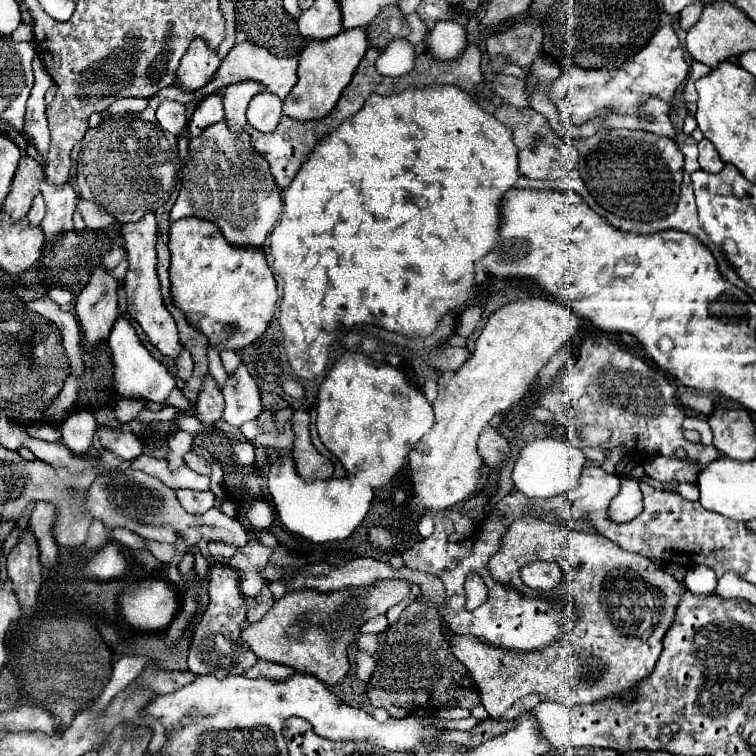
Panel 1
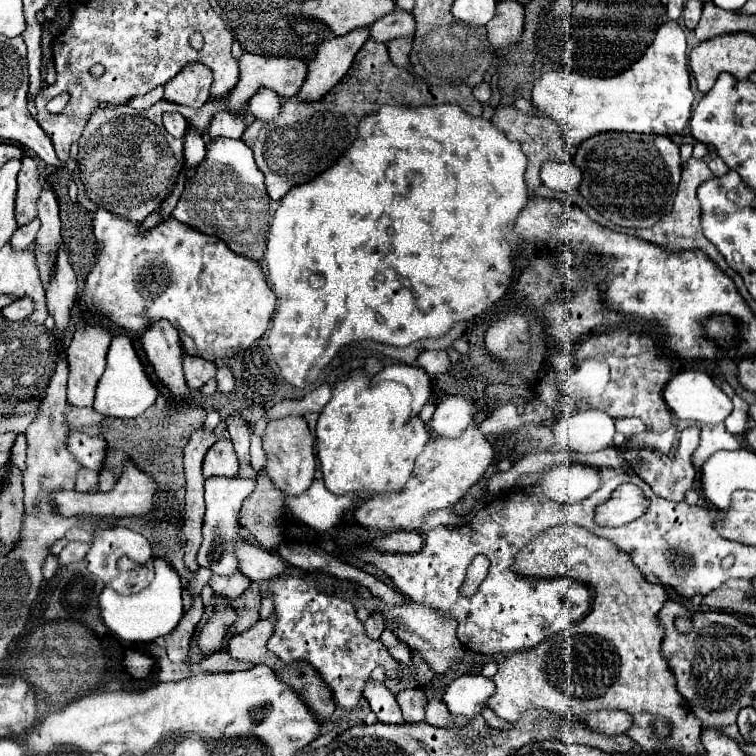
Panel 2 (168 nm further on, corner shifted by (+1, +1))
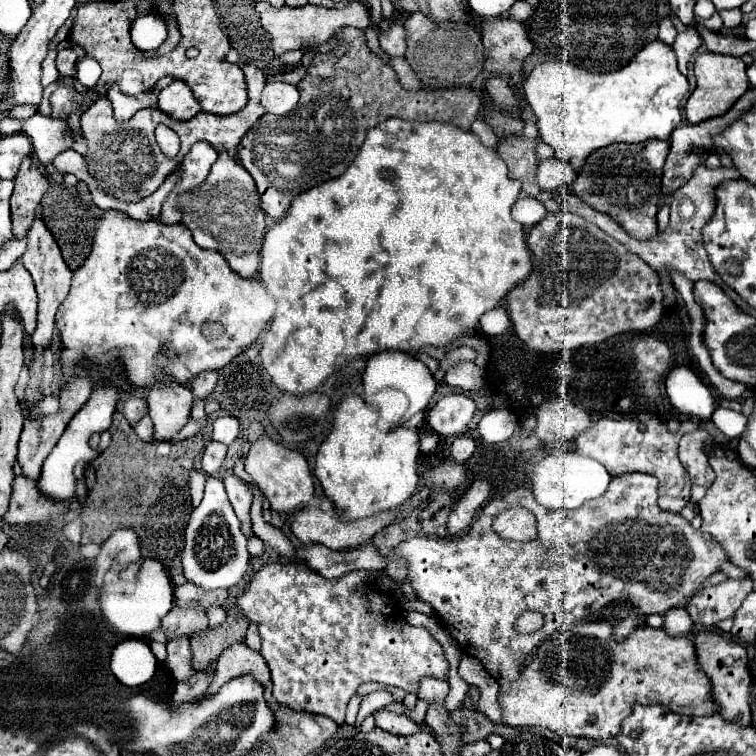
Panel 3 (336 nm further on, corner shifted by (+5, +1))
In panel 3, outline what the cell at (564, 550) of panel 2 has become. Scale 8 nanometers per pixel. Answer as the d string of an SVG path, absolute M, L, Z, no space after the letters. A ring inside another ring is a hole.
M613 605L609 609L609 615L603 617L603 619L595 619L595 621L583 621L583 623L577 623L577 627L573 627L571 631L561 631L557 635L553 635L551 639L545 639L541 643L541 647L537 647L537 653L533 657L533 661L529 665L525 665L519 673L519 679L505 691L497 697L499 701L499 707L501 707L501 715L503 715L503 723L505 725L523 725L523 727L545 727L545 729L551 729L559 735L567 735L567 737L591 737L591 739L611 739L615 737L619 731L621 731L621 721L633 711L635 705L661 705L661 707L667 707L671 709L673 713L681 713L681 715L713 715L717 709L711 701L711 685L709 685L709 679L705 677L705 673L699 669L697 661L695 661L695 649L693 649L693 641L689 637L669 637L663 629L655 629L655 627L649 627L647 623L641 623L633 629L633 633L629 633L627 637L623 637L621 641L615 639L615 625L617 625L617 617L613 615L617 611L617 607Z

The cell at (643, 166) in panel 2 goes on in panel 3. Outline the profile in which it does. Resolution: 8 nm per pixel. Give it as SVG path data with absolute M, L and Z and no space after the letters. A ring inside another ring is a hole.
M667 141L645 143L611 143L593 151L579 171L573 191L593 209L607 213L625 231L635 237L651 237L659 231L657 213L661 203L661 173L669 155Z

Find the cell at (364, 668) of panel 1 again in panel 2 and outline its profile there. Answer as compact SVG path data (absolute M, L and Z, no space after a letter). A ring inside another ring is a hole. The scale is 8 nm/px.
M367 681L363 697L369 701L371 711L377 715L377 719L381 723L397 723L397 725L405 723L405 719L401 715L401 709L395 701L395 695L383 683Z

